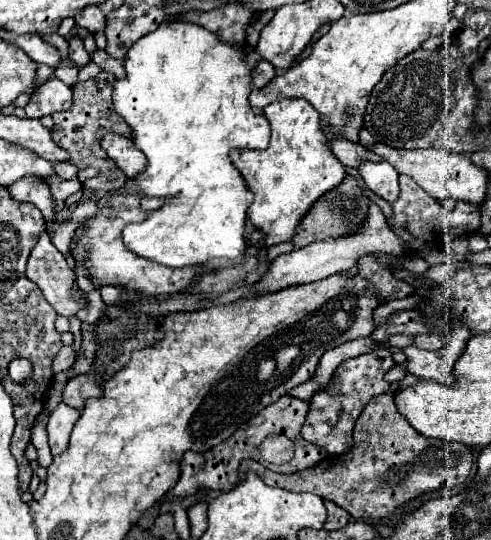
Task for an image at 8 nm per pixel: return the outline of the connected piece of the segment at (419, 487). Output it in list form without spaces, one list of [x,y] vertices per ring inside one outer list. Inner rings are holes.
[[[376,396],[364,408],[360,418],[356,420],[353,439],[354,448],[348,450],[346,454],[328,456],[326,460],[322,460],[314,468],[294,472],[294,474],[276,474],[276,472],[266,470],[264,466],[256,466],[254,460],[244,460],[240,464],[240,478],[248,470],[254,470],[256,474],[262,476],[262,480],[268,486],[280,486],[280,488],[290,490],[290,492],[316,494],[324,500],[336,502],[338,506],[342,506],[354,518],[386,518],[386,516],[394,514],[400,506],[404,506],[406,502],[410,502],[410,500],[414,500],[414,498],[418,498],[426,492],[464,484],[468,480],[470,472],[472,472],[472,466],[474,466],[474,448],[472,446],[460,444],[460,442],[444,442],[440,438],[428,438],[428,436],[416,432],[410,426],[410,422],[404,420],[404,416],[398,414],[398,410],[394,406],[394,398],[390,398],[390,396]]]

